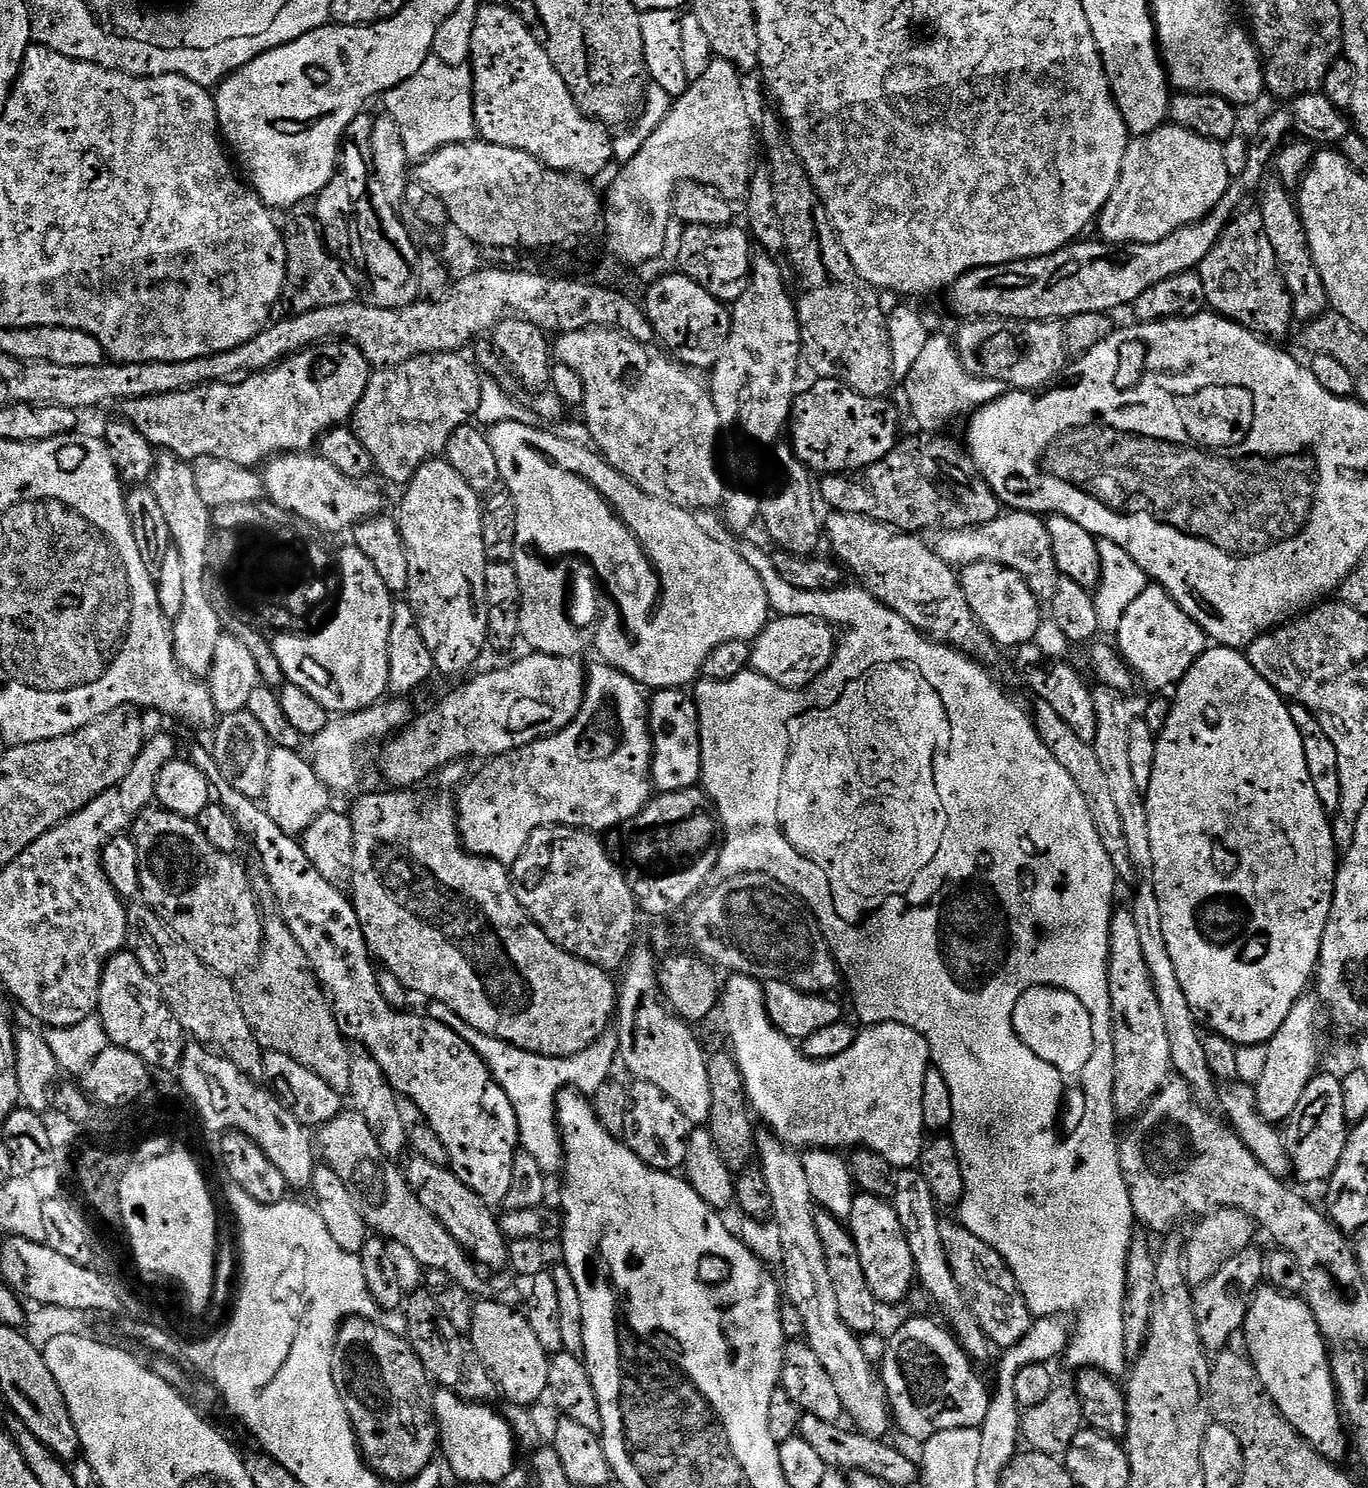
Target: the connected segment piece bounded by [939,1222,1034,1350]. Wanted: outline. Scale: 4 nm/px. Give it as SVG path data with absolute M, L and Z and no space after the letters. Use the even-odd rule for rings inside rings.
M941 1223L939 1234L947 1265L950 1266L967 1309L974 1314L984 1336L991 1345L998 1345L1002 1350L1012 1348L1032 1328L1034 1317L1025 1304L1011 1270L990 1245L975 1238L959 1223Z

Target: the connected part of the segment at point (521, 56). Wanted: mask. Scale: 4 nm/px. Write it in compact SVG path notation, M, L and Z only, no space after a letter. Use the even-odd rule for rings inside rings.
M503 3L488 4L477 7L476 21L474 22L474 30L470 38L470 69L472 68L472 96L470 92L470 107L472 116L475 120L475 131L478 133L479 139L486 143L497 144L502 147L510 147L515 151L524 151L528 155L532 155L540 164L543 164L546 169L552 169L556 173L575 174L580 178L591 178L596 176L608 163L613 163L612 143L613 133L609 131L605 125L599 124L597 120L593 120L590 116L585 116L584 112L577 107L568 87L562 78L554 70L550 58L544 53L544 45L536 39L531 28L525 24L524 20L512 11L510 8L504 7Z

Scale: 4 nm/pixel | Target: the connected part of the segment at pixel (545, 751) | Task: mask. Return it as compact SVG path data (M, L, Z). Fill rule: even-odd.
M607 666L599 667L593 672L587 673L582 706L575 718L561 732L556 732L543 740L536 740L533 744L527 744L525 748L515 752L508 752L505 756L489 759L485 763L488 765L472 781L469 779L459 789L459 791L461 790L460 797L455 797L454 800L456 830L460 833L460 842L465 852L483 857L485 860L496 860L505 866L512 866L512 863L523 854L524 847L527 846L528 839L531 838L535 828L552 828L555 824L561 824L562 827L568 828L564 830L587 830L593 834L604 834L607 828L619 829L626 821L632 820L648 805L648 801L654 792L650 779L652 774L652 734L648 730L648 700L640 685L635 684L624 672Z

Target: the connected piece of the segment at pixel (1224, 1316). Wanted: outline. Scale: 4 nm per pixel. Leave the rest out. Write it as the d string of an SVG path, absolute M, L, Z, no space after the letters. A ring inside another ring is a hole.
M1250 1247L1247 1248L1242 1252L1242 1254L1235 1255L1234 1258L1230 1260L1229 1263L1227 1263L1225 1266L1222 1266L1220 1270L1218 1270L1217 1274L1214 1276L1214 1278L1210 1279L1210 1281L1206 1282L1205 1284L1199 1285L1192 1294L1192 1310L1193 1314L1195 1315L1195 1324L1196 1324L1196 1330L1197 1334L1200 1336L1200 1346L1204 1350L1205 1353L1208 1354L1216 1354L1219 1353L1221 1350L1227 1349L1229 1347L1228 1344L1232 1340L1232 1336L1236 1333L1236 1335L1243 1329L1243 1324L1245 1322L1245 1316L1248 1313L1248 1306L1251 1303L1252 1297L1255 1295L1256 1290L1261 1287L1261 1284L1264 1280L1264 1256L1263 1253L1261 1254L1257 1251L1257 1247Z

